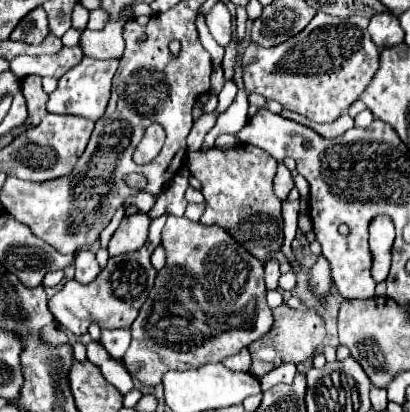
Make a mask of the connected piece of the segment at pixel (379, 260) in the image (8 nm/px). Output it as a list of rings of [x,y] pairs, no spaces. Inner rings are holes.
[[[376,216],[370,222],[370,250],[374,254],[372,278],[376,282],[384,282],[390,270],[390,250],[394,244],[394,224],[388,216]]]

